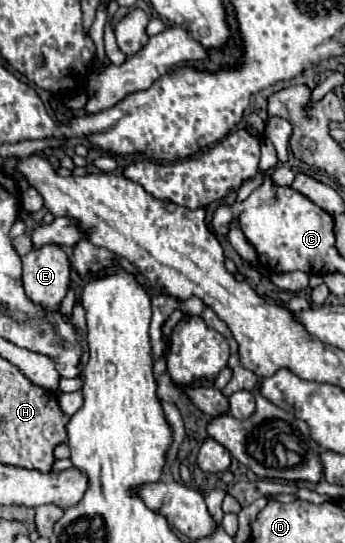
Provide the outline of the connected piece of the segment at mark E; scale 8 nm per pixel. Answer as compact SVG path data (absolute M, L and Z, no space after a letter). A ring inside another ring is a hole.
M59 245L31 249L23 257L23 289L27 297L47 309L57 311L69 289L69 261Z

